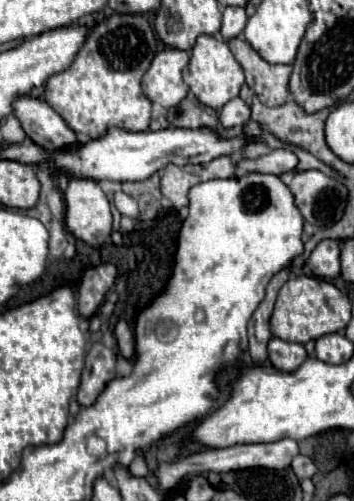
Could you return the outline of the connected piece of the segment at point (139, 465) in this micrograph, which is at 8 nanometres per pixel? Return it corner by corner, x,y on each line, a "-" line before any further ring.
137,455
135,461
129,465
129,473
131,473
133,477
147,477
147,475
149,475
147,463
145,463
145,459
143,459
141,455

